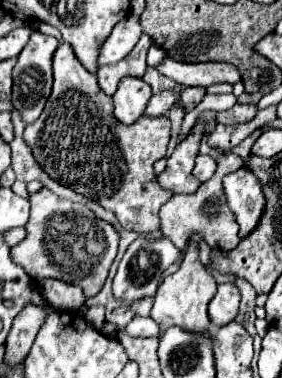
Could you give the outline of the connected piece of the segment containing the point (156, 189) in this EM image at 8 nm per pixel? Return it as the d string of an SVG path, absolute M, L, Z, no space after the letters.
M60 44L54 52L52 94L40 118L26 126L24 140L52 180L114 212L124 230L148 234L160 228L158 210L172 192L158 184L152 164L166 156L170 120L142 116L130 126L118 122L112 114L112 98L100 90L96 76L82 68L68 44Z

